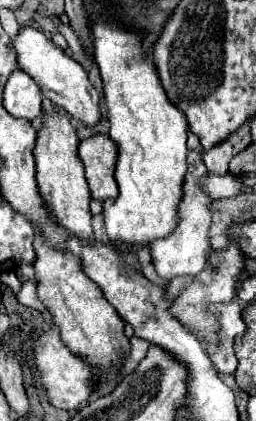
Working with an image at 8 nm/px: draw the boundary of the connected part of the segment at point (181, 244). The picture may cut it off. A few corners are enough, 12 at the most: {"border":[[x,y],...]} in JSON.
{"border":[[188,152],[176,228],[150,244],[156,274],[196,276],[210,248],[202,154]]}

